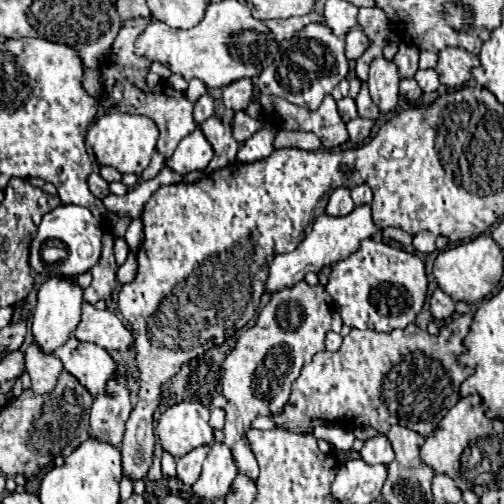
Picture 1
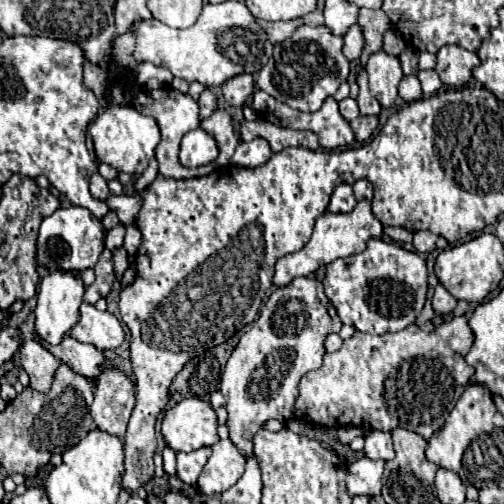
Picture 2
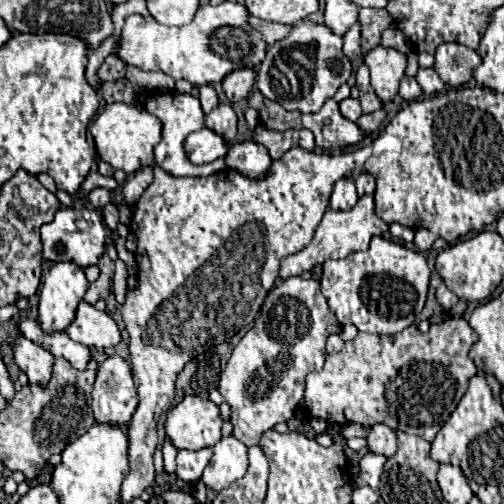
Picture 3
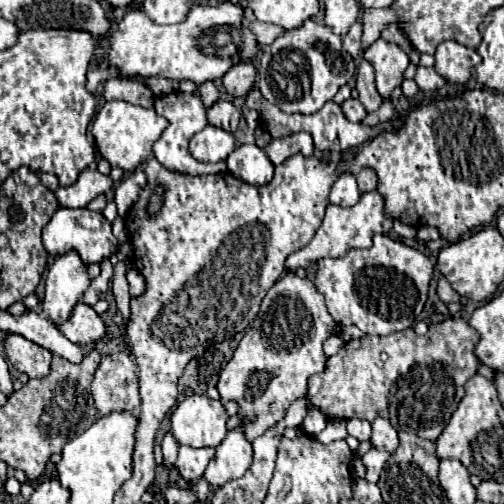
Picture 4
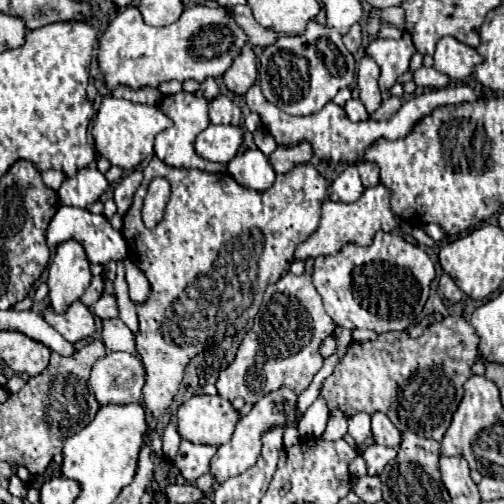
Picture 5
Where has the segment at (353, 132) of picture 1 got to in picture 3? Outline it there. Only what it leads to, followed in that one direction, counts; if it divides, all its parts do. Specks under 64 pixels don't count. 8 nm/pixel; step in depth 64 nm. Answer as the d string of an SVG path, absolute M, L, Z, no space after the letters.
M378 110L378 112L372 112L372 114L364 114L356 120L356 126L362 130L364 136L370 136L374 130L380 128L382 120L386 118L386 112L384 110Z

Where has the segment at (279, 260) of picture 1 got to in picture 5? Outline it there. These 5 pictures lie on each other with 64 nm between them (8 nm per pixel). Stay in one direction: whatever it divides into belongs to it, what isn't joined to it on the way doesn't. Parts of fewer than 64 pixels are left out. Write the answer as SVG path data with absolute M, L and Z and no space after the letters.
M382 184L374 188L366 188L364 194L360 196L358 202L354 204L342 204L342 202L332 202L328 200L322 206L322 222L318 230L296 248L294 260L306 260L306 258L316 258L316 256L328 256L336 254L342 250L344 244L356 244L356 246L368 246L378 230L392 232L400 224L400 218L390 210L390 192Z

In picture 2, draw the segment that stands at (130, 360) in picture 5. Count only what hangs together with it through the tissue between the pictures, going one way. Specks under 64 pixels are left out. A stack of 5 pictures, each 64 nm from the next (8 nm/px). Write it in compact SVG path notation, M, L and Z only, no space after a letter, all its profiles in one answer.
M104 368L96 382L90 416L100 432L124 438L134 402L132 382L118 368Z

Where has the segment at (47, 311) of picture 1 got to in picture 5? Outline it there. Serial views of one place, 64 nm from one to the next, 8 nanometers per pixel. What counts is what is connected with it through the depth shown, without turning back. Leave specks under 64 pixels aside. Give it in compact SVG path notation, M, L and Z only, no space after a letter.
M74 240L60 244L50 262L46 280L50 308L56 314L64 314L66 308L84 294L90 278L90 262L84 256L84 248Z

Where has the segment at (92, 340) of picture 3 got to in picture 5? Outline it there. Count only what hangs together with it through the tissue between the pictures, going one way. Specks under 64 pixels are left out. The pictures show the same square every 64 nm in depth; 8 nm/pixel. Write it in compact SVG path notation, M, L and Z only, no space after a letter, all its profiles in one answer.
M74 302L64 316L56 316L52 308L46 308L42 316L72 344L86 340L96 332L96 316L82 302Z

